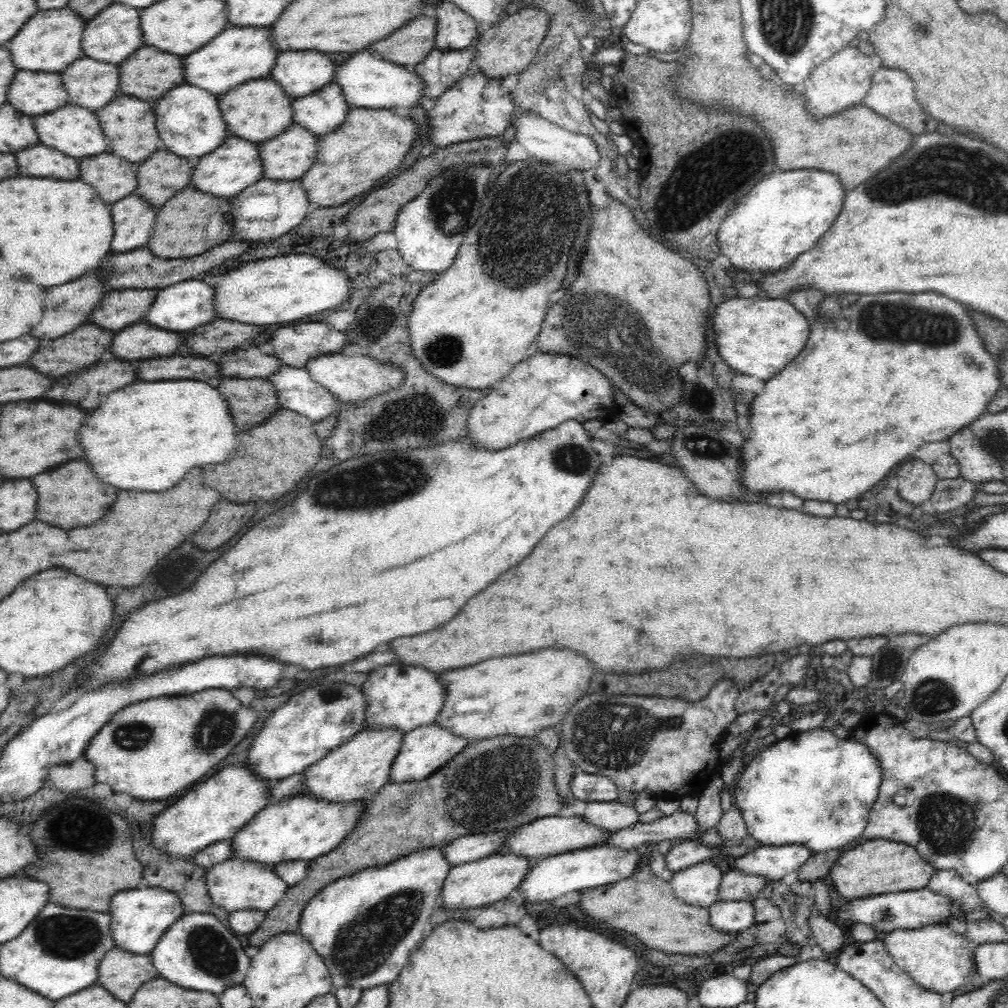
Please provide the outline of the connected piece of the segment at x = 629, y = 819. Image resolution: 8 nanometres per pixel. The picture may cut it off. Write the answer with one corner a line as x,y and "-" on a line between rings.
589,802
584,809
584,821
608,832
632,826
638,820
633,805
614,802

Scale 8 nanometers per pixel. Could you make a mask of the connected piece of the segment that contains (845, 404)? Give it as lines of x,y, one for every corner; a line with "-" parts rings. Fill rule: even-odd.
898,292
898,294
876,294
876,296
872,296
872,294
866,294
866,296
864,296
864,294
862,294
862,296
860,296
860,294
846,294
844,298
840,298
840,296
828,296
828,298
824,298
824,302
819,304
819,319
812,322
812,324
809,323
810,340
806,343
806,348
800,353
800,358
796,358
796,360
794,360
788,368
784,368
780,374
772,376
772,378
766,382
764,392
762,392
760,396
756,396
756,400
754,400
754,404
752,404
752,416
750,416
748,424
754,428
754,436
752,436
750,442
746,442
744,448
742,448
744,474
742,474
743,479
741,481
749,492
774,493
782,492
782,490
790,490
790,492
794,492
796,496
800,496
803,500
820,500
820,502
832,502
832,504
840,504
840,502
846,502
846,500
850,500
850,498
859,498
861,495
864,495
871,486
880,482
880,480
892,470
896,462
900,462
900,460
904,460
906,456
914,454
914,452
918,450
918,446
922,446
922,444
930,444
930,442
944,442
946,438
950,438
952,434
956,434
958,430
962,430
964,426
968,426
970,422
974,422
978,416
982,416
982,414
986,413
988,404
996,398
996,393
1001,389
1002,382
999,377
998,362
996,361
996,358
985,349
979,334
976,332
972,319
966,314
966,308
964,308
960,302
954,302
954,300
950,300
950,298
944,298
944,296
940,296
940,294
932,294
932,292
928,292
928,294
902,294
902,292
-
842,318
846,318
846,320
850,322
848,330
844,330
844,332
840,332
840,330
836,328
836,322
842,320

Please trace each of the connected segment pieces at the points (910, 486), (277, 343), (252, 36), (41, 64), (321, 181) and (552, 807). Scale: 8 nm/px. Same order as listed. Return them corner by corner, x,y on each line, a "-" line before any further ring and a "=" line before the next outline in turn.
920,459
906,460
895,476
898,480
897,494
922,510
929,510
929,498
934,492
937,474
933,472
933,466
=
308,321
280,328
271,338
276,355
288,367
305,368
311,358
351,352
345,331
332,329
328,323
=
228,26
194,54
184,57
185,82
221,96
250,80
270,76
281,53
271,38
271,26
=
67,6
61,9
39,10
34,18
10,40
10,54
18,70
30,72
62,72
66,66
84,57
82,39
87,22
=
350,108
346,120
332,132
321,136
319,149
313,165
302,176
301,183
308,194
310,202
316,202
321,207
338,206
351,200
360,192
376,186
382,178
394,174
394,170
402,164
404,156
410,152
412,142
416,140
419,128
404,111
370,108
=
500,735
468,742
454,758
450,758
428,778
409,783
386,783
360,812
356,826
342,838
342,842
324,856
308,862
305,880
288,889
284,899
265,914
260,928
249,935
250,947
263,946
271,936
296,933
303,909
326,886
366,868
381,867
396,862
416,851
442,848
455,838
475,834
512,831
539,818
553,817
562,810
558,791
554,787
553,754
535,737

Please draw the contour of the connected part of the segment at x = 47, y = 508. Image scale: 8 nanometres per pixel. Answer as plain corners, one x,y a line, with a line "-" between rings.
74,460
64,464
62,468
44,472
34,478
34,486
38,490
38,508
42,508
38,512
38,518
52,522
54,526
60,526
64,530
90,526
92,522
98,522
110,510
118,494
116,488
106,486
104,482
100,482
100,478
96,478
86,460

